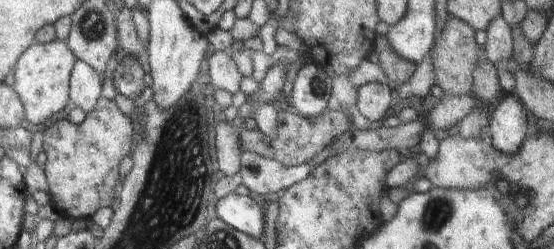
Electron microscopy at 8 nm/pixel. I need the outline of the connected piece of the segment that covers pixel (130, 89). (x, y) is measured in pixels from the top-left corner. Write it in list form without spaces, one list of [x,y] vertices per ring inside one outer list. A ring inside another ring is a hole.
[[[120,57],[111,76],[117,93],[121,93],[121,95],[125,95],[132,100],[137,99],[145,87],[143,84],[143,77],[145,77],[143,67],[133,57]]]

